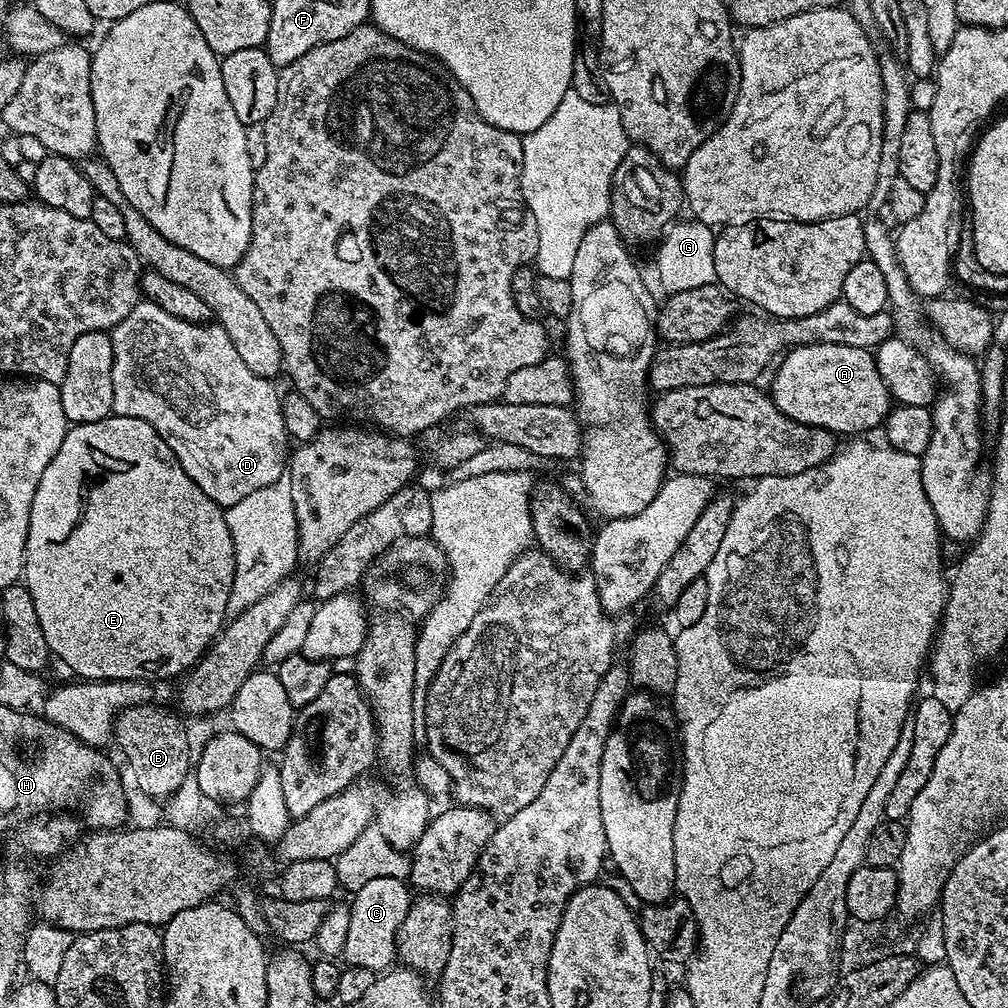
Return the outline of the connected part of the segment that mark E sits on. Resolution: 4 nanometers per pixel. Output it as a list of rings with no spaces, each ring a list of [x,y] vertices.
[[[113,414],[102,418],[98,422],[74,424],[69,427],[66,438],[62,438],[62,446],[58,446],[58,452],[54,454],[54,458],[50,458],[50,464],[46,466],[46,470],[42,470],[42,478],[38,482],[38,490],[34,490],[34,502],[30,506],[30,526],[28,527],[28,537],[26,538],[24,574],[22,577],[22,583],[28,589],[30,598],[34,598],[34,610],[38,610],[38,622],[42,622],[42,634],[46,634],[48,651],[55,659],[57,656],[70,671],[77,672],[78,675],[76,676],[81,681],[138,680],[147,682],[147,680],[168,680],[171,676],[181,675],[180,677],[183,677],[189,669],[200,661],[200,657],[212,647],[216,637],[220,635],[226,623],[230,586],[233,582],[234,544],[230,538],[230,528],[226,526],[224,509],[204,493],[202,486],[198,486],[192,481],[190,474],[186,474],[186,470],[182,470],[178,458],[170,450],[170,446],[166,446],[166,442],[158,434],[158,430],[154,430],[154,426],[150,426],[150,422],[142,422],[142,418],[126,418],[125,416]]]

